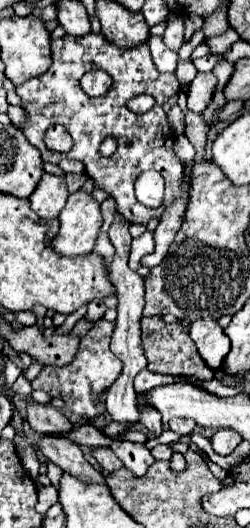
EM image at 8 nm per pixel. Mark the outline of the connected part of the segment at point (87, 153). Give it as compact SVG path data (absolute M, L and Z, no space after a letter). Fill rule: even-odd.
M90 32L88 36L80 36L80 38L64 36L60 40L52 40L50 48L52 48L52 66L48 68L48 72L44 76L26 80L24 84L16 86L16 94L22 98L22 108L26 110L26 120L24 124L18 124L18 128L24 132L26 140L40 150L44 162L58 164L62 158L80 160L86 168L86 174L94 180L94 184L104 188L116 200L118 212L128 222L148 224L148 220L160 218L164 206L182 194L180 184L184 180L184 164L178 160L178 156L172 150L176 136L172 134L166 122L166 114L162 110L162 104L168 102L168 98L178 92L176 76L160 74L156 70L146 44L140 44L136 48L118 48L116 44L110 44L104 38L104 34L96 34L96 32ZM74 42L78 48L82 48L82 56L76 58L74 62L66 62L64 48ZM98 68L110 74L112 88L108 90L108 94L100 98L90 98L80 88L80 78L86 72ZM138 94L150 94L156 100L154 108L142 116L132 114L126 108L126 102ZM54 124L62 124L74 138L74 146L68 154L58 154L44 146L44 134ZM108 136L114 136L118 140L118 150L110 158L104 158L98 148L102 140ZM144 170L156 170L166 180L164 206L146 208L136 200L134 180Z

